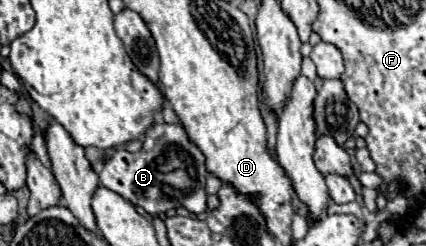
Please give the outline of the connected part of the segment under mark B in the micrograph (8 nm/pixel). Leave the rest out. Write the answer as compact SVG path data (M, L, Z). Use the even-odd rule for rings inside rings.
M156 123L156 125L152 125L146 131L146 139L144 139L142 151L130 153L124 147L116 149L114 155L108 157L108 163L102 167L98 177L100 177L100 185L102 187L112 189L114 193L122 195L132 205L142 207L150 215L166 213L170 209L178 209L180 205L184 205L190 213L202 213L202 211L206 211L204 185L206 185L206 175L208 175L208 171L206 171L206 167L202 163L204 163L204 155L200 153L200 149L194 143L188 141L188 135L186 135L186 131L184 131L184 127L180 123L176 123L176 125ZM180 157L184 157L188 177L190 177L190 181L194 181L190 191L188 191L188 195L186 195L186 189L176 193L176 191L168 191L168 187L166 187L168 173L174 171L172 159L178 159L180 167L184 165L184 161ZM202 195L204 195L204 203L202 203ZM202 205L204 205L204 209L202 209Z

